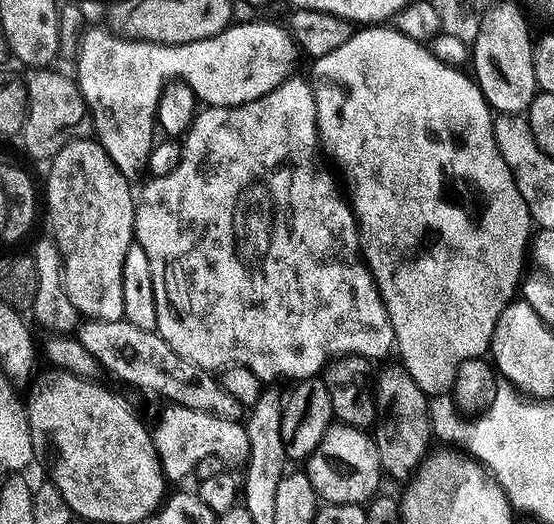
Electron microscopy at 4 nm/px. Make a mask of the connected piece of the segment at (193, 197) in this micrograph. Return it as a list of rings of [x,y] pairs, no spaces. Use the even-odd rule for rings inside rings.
[[[291,75],[280,87],[268,91],[260,99],[252,99],[252,103],[243,105],[215,105],[213,107],[203,108],[194,114],[194,121],[190,128],[186,130],[181,138],[182,158],[176,164],[174,170],[168,172],[163,177],[151,176],[147,185],[143,187],[142,194],[139,192],[136,197],[134,207],[134,240],[137,245],[144,247],[144,255],[148,255],[148,267],[152,271],[152,291],[156,291],[156,323],[158,324],[156,332],[165,339],[168,347],[180,355],[180,359],[188,359],[188,363],[196,363],[196,367],[204,367],[211,371],[221,371],[228,365],[243,365],[248,367],[264,383],[272,383],[276,377],[294,377],[295,382],[303,381],[305,377],[316,377],[321,374],[325,368],[328,359],[333,359],[341,355],[353,355],[355,357],[365,357],[375,359],[374,357],[386,357],[395,348],[394,332],[392,323],[388,319],[388,311],[384,307],[382,297],[378,294],[378,288],[374,283],[374,277],[371,276],[370,270],[366,268],[366,262],[362,259],[362,254],[358,248],[358,226],[354,223],[354,212],[350,208],[335,174],[326,170],[327,162],[320,152],[320,142],[318,140],[318,125],[316,124],[314,93],[310,89],[310,82],[305,76]]]

